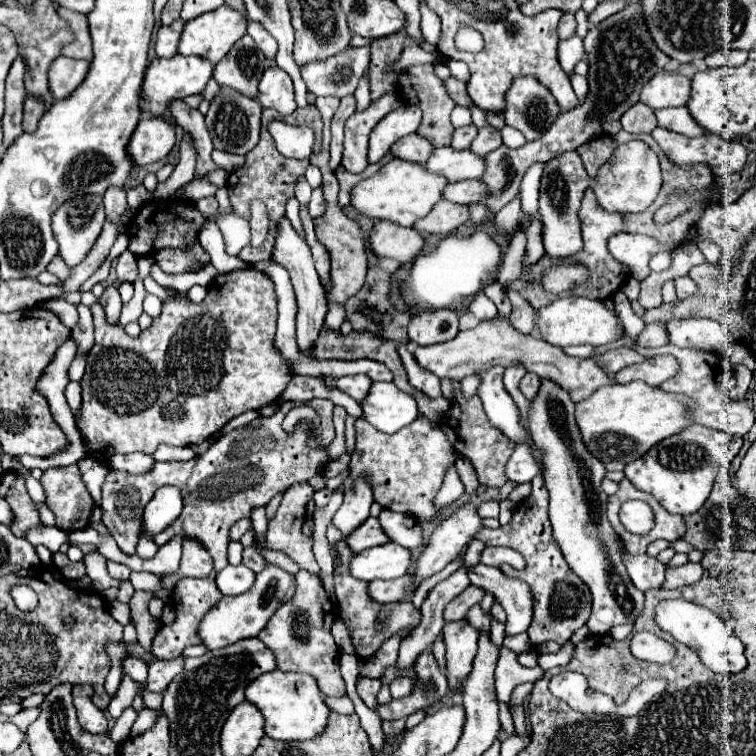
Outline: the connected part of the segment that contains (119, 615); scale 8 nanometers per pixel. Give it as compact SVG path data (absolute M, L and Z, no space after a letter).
M115 600L115 602L111 602L109 604L109 612L111 612L111 616L119 622L119 624L127 624L127 622L131 622L131 614L129 614L129 604L125 604L125 602L119 602L119 600Z

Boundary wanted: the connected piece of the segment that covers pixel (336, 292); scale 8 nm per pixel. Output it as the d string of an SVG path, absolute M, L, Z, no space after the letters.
M317 98L315 104L323 116L323 150L319 154L313 154L309 160L323 172L323 194L327 200L327 212L323 218L315 220L315 234L317 240L321 240L321 244L325 244L325 248L331 254L331 280L333 280L333 290L327 294L327 300L333 302L345 302L347 298L355 296L363 282L365 282L365 274L367 274L367 246L365 246L365 238L363 238L363 230L361 224L355 218L349 218L345 214L345 210L339 206L337 196L339 196L339 182L335 178L335 172L329 168L329 126L331 126L331 118L339 106L339 98Z

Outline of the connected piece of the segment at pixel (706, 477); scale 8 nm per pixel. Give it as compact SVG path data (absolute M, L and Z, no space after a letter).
M693 424L681 434L669 436L667 440L655 444L641 460L635 460L629 466L625 466L623 472L637 486L637 490L653 494L667 512L687 516L697 512L705 504L705 500L711 494L711 486L717 472L729 468L739 448L741 438L705 428L701 424Z

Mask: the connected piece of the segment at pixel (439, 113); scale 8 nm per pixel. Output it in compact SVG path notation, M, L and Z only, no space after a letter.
M409 66L407 74L413 76L419 106L423 110L423 120L417 132L429 138L435 147L450 146L455 128L449 114L455 102L449 98L439 78L433 74L433 66Z

